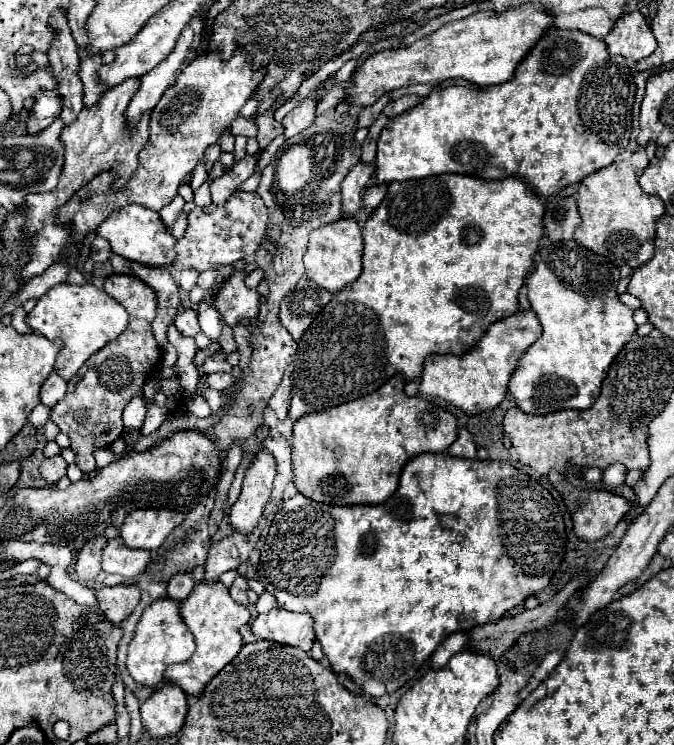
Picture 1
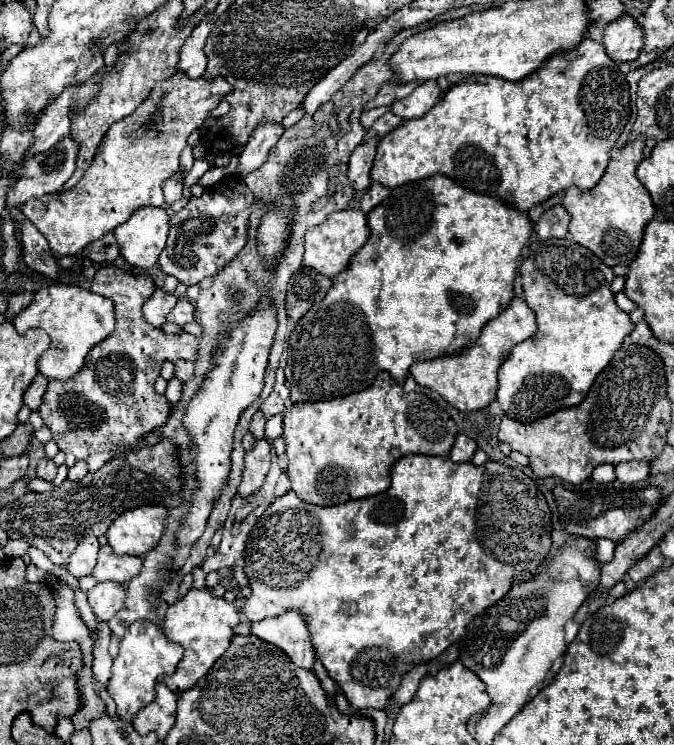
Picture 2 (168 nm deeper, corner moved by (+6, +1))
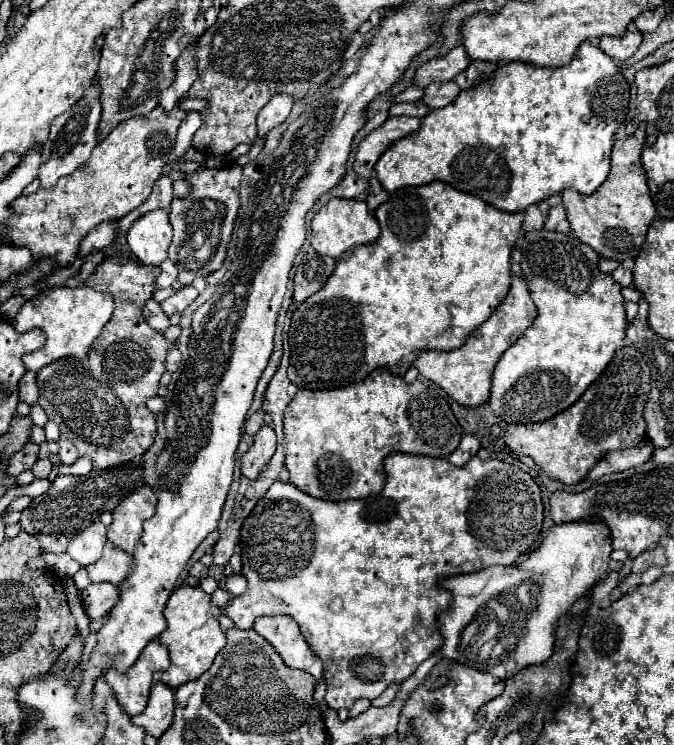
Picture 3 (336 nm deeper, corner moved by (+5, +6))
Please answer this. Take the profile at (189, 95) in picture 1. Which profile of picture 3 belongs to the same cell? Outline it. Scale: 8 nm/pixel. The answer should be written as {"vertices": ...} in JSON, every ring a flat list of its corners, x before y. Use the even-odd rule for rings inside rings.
{"vertices":[[158,105,144,117,132,117,128,121,118,123,116,129,110,131,94,147,90,161,86,161,82,169,76,169,70,177,62,177,62,181,58,181,54,189,38,189,28,197,14,199,14,203,10,205,14,213,8,221,8,237,4,237,4,241,12,245,26,245,32,251,34,259,52,257,62,267,74,263,78,253,78,243,82,241,82,237,86,237,86,233,90,233,94,227,106,221,118,221,130,211,138,209,148,199,156,181,162,177,162,167,170,161,170,153,174,151,174,143,176,143,176,131,186,115,188,111,182,111,180,105,176,105,172,111,164,111]]}

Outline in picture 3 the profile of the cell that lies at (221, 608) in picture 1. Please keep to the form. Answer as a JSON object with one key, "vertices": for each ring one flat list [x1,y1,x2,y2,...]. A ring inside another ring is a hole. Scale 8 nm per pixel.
{"vertices":[[184,585,180,589,176,589,164,609,168,627,158,637,160,643,164,643,168,647,172,665,164,673,154,673,154,679,170,685,172,689,176,689,192,679,198,679,212,665,216,653,226,645,226,635,218,623,220,615,222,615,222,609,214,607,210,595,204,593,200,587]]}

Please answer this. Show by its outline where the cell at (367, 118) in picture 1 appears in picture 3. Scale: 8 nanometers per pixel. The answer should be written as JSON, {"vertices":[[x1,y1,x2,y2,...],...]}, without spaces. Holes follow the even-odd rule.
{"vertices":[[454,47,450,53,438,57,438,59,432,59,432,61,428,61,424,65,420,65,418,71,414,73,412,85,424,89,430,83,448,81,454,75,458,75,460,71,464,71,468,65,470,65,470,61,468,61,466,53,460,47]]}

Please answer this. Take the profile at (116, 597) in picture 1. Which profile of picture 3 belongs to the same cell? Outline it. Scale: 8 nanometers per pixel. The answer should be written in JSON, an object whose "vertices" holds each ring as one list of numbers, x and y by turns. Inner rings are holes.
{"vertices":[[90,583,82,591,86,613,90,619,106,617,118,603,118,587,114,583]]}

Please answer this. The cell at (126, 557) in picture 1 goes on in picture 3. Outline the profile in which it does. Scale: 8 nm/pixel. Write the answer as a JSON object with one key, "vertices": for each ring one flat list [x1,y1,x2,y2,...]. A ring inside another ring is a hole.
{"vertices":[[106,541,100,561,88,565,86,569,94,583,110,581,114,585,120,585,126,579,126,575,132,571,132,567,134,567,134,557,130,553,114,547,110,541]]}

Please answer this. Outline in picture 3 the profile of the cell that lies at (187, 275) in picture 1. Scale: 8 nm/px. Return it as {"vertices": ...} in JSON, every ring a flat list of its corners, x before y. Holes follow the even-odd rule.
{"vertices":[[166,259,166,261,160,265,160,269,162,269,162,273,160,273,158,279,156,279,156,289,172,287,172,285,176,283,176,265,174,265,170,259]]}

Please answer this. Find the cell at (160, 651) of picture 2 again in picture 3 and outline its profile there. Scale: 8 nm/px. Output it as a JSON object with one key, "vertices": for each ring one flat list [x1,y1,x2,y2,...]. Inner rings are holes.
{"vertices":[[150,641,138,661,126,671,116,673,116,669,110,669,106,673,106,683,114,689,118,703,126,709,128,715,138,715,144,711,148,693,152,687,152,675,156,671,164,671,170,667,170,653,168,647,158,645,158,641]]}

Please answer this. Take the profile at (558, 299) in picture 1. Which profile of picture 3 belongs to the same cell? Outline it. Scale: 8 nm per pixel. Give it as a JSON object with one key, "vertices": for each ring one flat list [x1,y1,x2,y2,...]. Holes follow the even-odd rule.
{"vertices":[[546,229,526,233,522,241,522,273,532,301,538,307,538,317,500,357,492,375,490,407,506,423,546,421,564,411,604,371,614,353,622,347,628,329,624,297,620,293,622,287,610,273,600,271,600,255,574,235,562,235]]}

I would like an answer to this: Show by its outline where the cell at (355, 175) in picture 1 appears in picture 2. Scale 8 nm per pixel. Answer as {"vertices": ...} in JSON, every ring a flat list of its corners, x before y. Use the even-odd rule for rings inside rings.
{"vertices":[[369,138,365,144,359,144,349,158,347,176,353,182,355,190,367,190,369,184,371,184,369,170,371,170,373,160,375,160,377,142,379,142,379,138]]}

